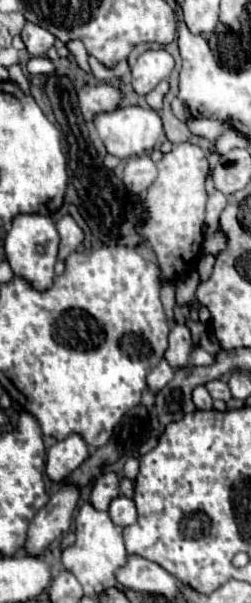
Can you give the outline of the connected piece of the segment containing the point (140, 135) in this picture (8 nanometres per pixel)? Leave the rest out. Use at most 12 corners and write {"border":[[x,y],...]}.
{"border":[[120,107],[94,119],[106,151],[128,159],[162,135],[154,109]]}

